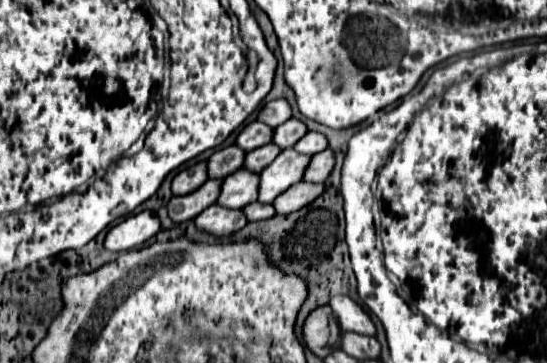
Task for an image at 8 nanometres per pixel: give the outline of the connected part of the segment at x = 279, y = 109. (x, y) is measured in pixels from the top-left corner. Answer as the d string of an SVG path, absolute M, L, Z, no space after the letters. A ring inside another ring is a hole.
M279 98L279 100L273 100L273 102L267 102L261 112L259 112L259 120L269 124L271 128L277 128L281 126L283 122L287 122L291 118L291 106L285 98Z

